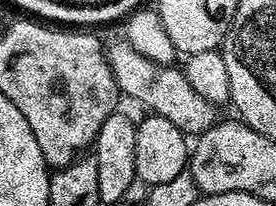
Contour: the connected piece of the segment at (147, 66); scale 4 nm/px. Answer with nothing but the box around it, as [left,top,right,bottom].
[107,38,218,138]

